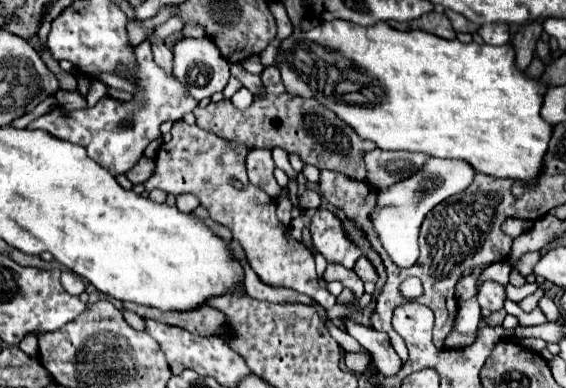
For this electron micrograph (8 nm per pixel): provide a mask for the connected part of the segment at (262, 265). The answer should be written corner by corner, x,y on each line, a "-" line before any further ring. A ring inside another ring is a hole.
178,121
172,127
172,139
168,143
162,143
156,153
156,169
152,177
142,185
146,191
162,189
172,195
196,195
200,199
200,205
208,209
210,217
232,231
232,239
242,245
254,273
266,285
290,287
314,297
324,309
330,309
336,303
336,297
320,283
320,277
314,269
314,257
302,243
294,241
290,237
290,231
278,221
276,199
248,181
244,167
246,153
246,145
234,147
230,141
208,133
198,125
186,125
184,121
-
232,177
238,177
244,183
244,189
234,189
230,185

